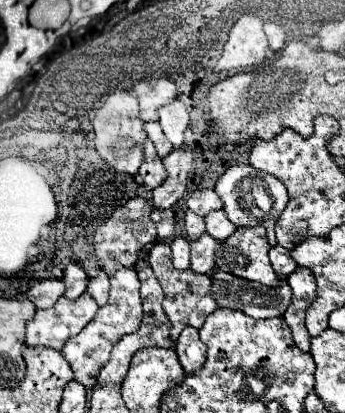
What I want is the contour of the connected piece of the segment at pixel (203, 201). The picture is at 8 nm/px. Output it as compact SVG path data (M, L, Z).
M207 188L195 190L195 192L189 196L187 206L189 206L191 212L195 212L195 214L199 214L199 216L207 216L209 212L223 208L221 198L219 198L213 190L207 190Z

